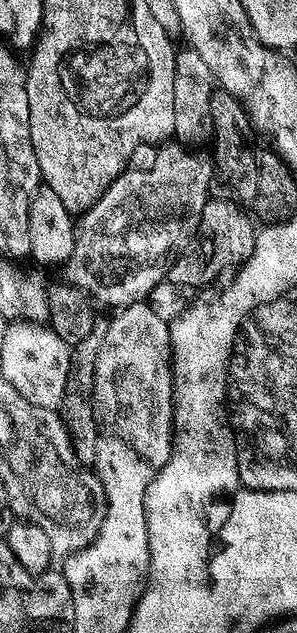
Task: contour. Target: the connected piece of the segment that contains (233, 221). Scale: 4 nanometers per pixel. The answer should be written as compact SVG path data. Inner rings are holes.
M207 200L204 211L198 220L196 236L193 238L189 248L182 251L187 251L187 253L179 252L169 266L169 280L179 287L187 287L186 285L206 285L209 281L216 280L225 269L231 268L230 270L233 270L235 267L241 265L242 262L247 261L252 255L256 228L254 229L255 222L252 220L251 214L247 210L246 214L242 210L245 208L237 200L214 200Z

